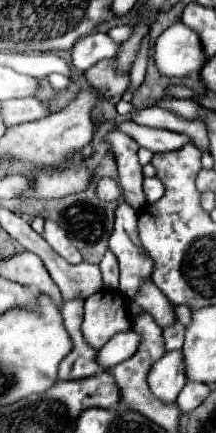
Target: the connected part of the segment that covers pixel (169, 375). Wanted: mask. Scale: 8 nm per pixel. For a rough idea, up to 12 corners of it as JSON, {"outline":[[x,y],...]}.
{"outline":[[182,350],[166,352],[152,366],[148,386],[174,402],[188,382]]}

